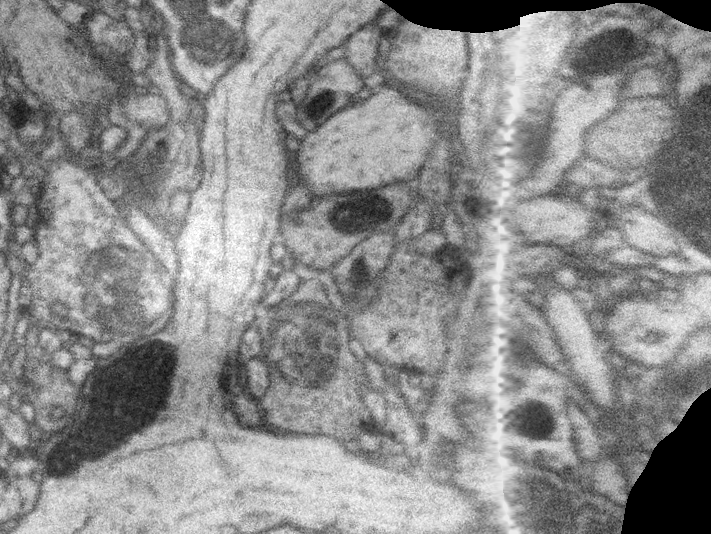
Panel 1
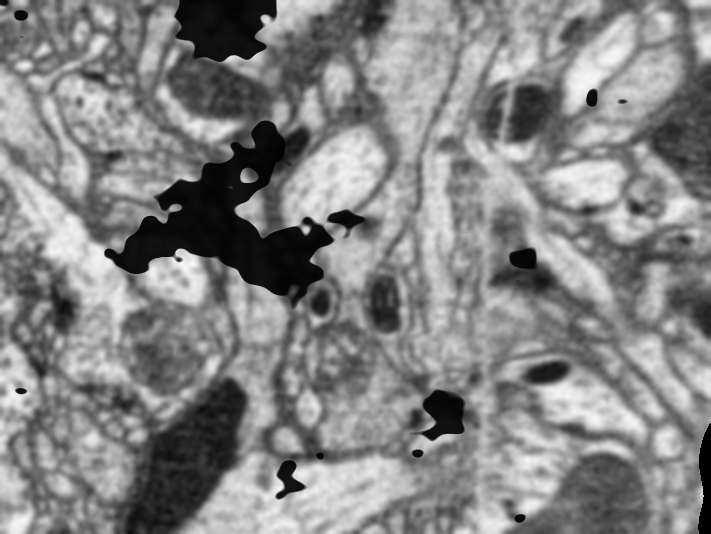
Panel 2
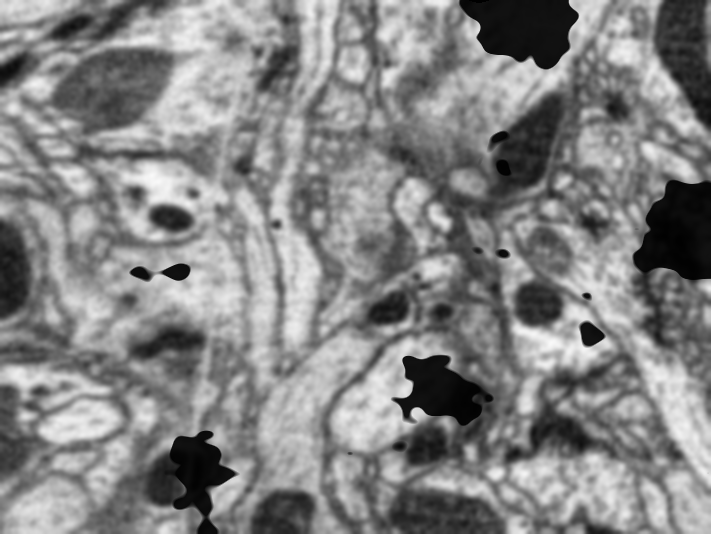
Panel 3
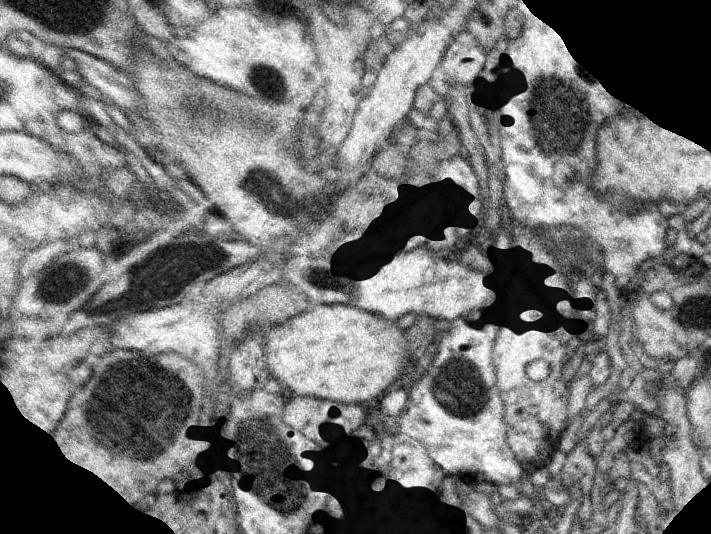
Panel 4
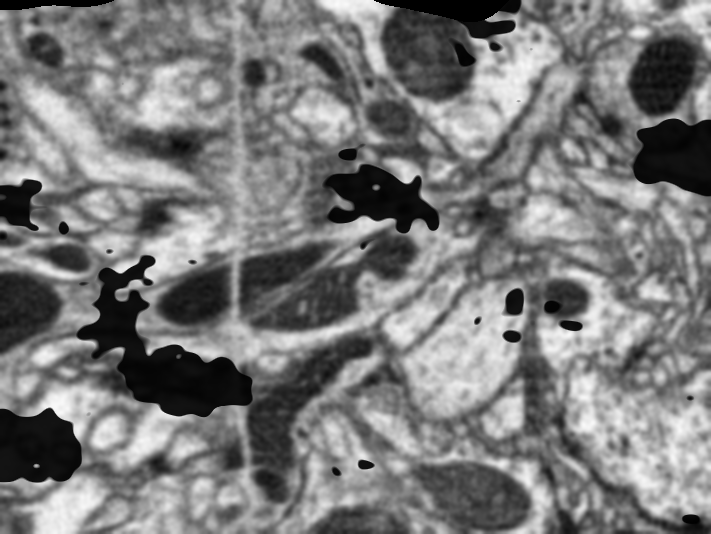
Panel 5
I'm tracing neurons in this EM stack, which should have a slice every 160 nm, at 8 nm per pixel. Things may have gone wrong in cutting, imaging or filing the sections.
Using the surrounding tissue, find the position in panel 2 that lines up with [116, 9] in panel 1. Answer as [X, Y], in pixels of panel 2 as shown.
[91, 73]

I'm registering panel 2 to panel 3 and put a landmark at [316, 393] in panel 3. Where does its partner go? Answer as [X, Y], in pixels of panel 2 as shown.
[379, 202]

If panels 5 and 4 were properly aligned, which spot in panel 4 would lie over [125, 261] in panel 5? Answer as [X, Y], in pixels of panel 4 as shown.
[194, 33]

